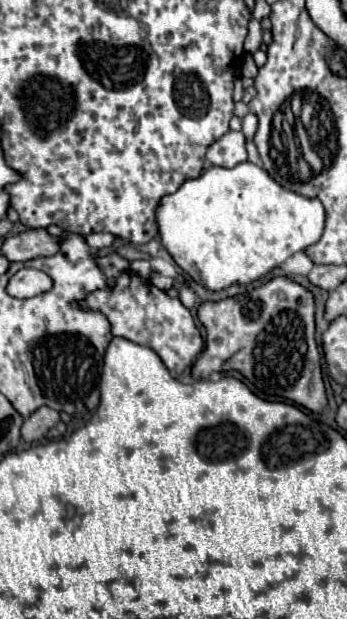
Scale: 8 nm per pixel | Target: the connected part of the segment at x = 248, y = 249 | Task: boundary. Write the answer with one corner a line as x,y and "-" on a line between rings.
241,162
233,168
209,166
201,176
185,180
177,192
163,196
155,212
159,238
173,260
207,290
221,290
235,282
251,284
275,266
281,266
291,254
315,244
325,226
325,210
317,198
305,198
279,186
263,168

